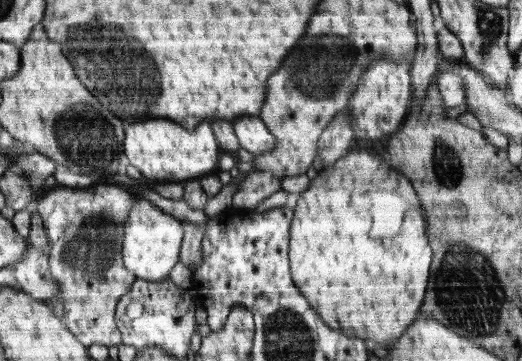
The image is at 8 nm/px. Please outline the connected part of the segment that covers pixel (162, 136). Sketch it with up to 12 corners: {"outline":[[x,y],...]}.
{"outline":[[206,122],[128,125],[124,151],[148,183],[182,183],[218,167]]}

